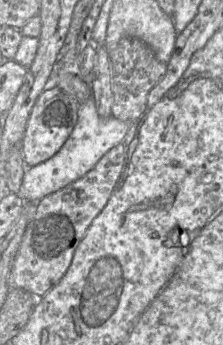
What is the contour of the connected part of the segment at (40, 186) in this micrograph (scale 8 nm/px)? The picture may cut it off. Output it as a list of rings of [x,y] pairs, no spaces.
[[[89,97],[79,105],[77,122],[60,150],[50,159],[26,168],[20,191],[16,194],[19,194],[26,203],[37,203],[43,197],[80,179],[111,148],[123,143],[130,124],[113,116],[101,117],[97,112],[94,99]]]

